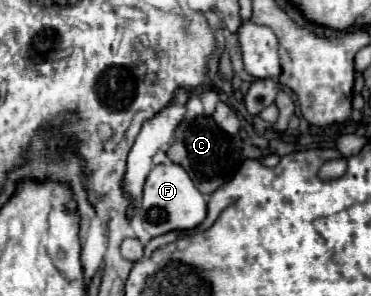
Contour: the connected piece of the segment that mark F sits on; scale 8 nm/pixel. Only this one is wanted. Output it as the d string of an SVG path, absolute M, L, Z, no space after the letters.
M170 160L152 168L144 182L144 194L140 204L140 220L150 236L160 236L170 230L190 230L196 228L206 218L206 198L196 190L194 182L186 170Z

